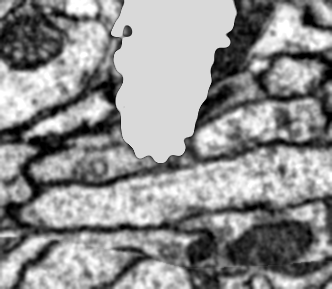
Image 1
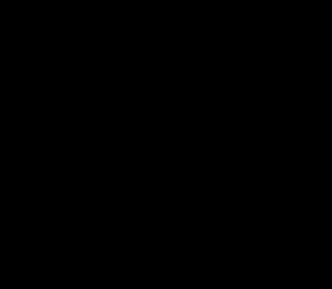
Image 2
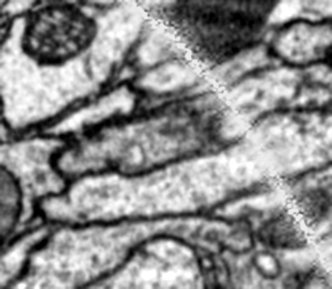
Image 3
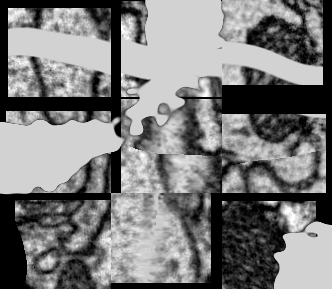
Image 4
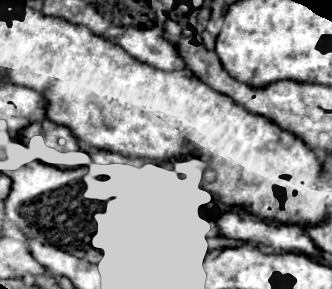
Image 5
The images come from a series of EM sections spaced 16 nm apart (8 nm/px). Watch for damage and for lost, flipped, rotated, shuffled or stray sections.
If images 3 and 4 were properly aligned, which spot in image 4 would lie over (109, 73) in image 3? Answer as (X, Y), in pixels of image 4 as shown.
(226, 149)

